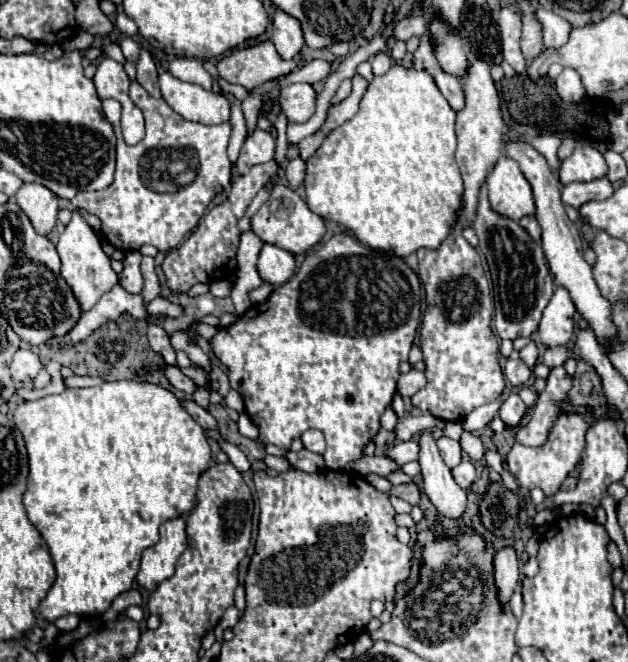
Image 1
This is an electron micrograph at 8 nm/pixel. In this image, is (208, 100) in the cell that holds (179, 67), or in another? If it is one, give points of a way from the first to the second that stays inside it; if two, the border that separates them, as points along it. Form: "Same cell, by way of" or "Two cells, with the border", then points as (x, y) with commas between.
Two cells, with the border (166, 69), (173, 76), (175, 76), (175, 78), (178, 78), (183, 82), (198, 84), (200, 87), (206, 88), (207, 90), (212, 89)

